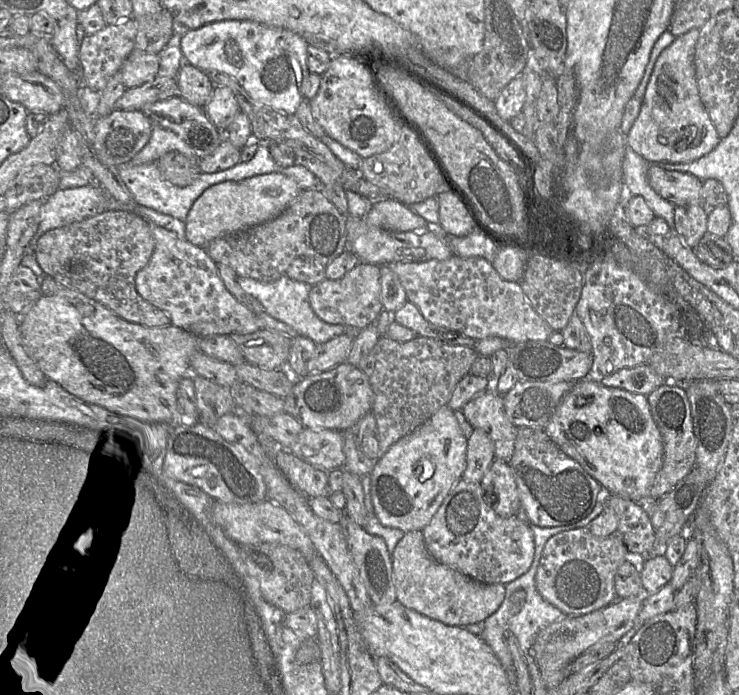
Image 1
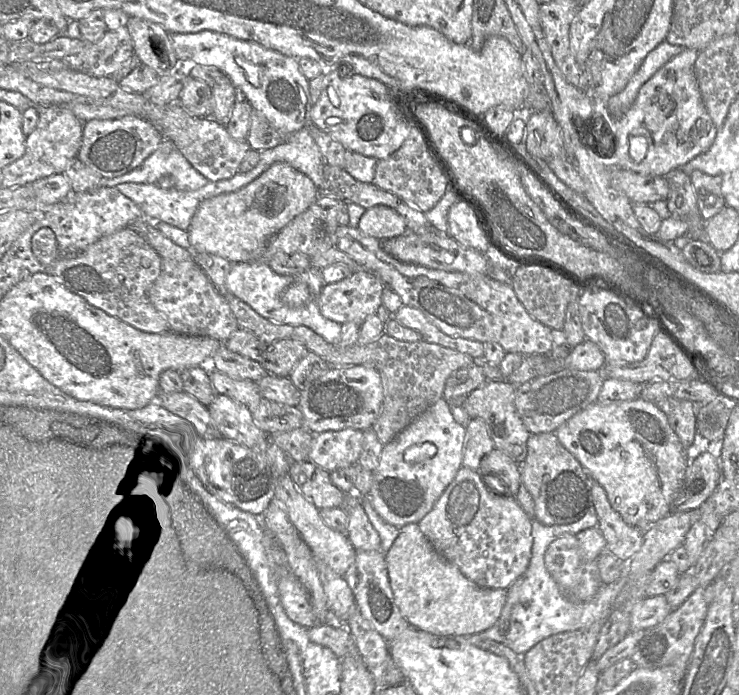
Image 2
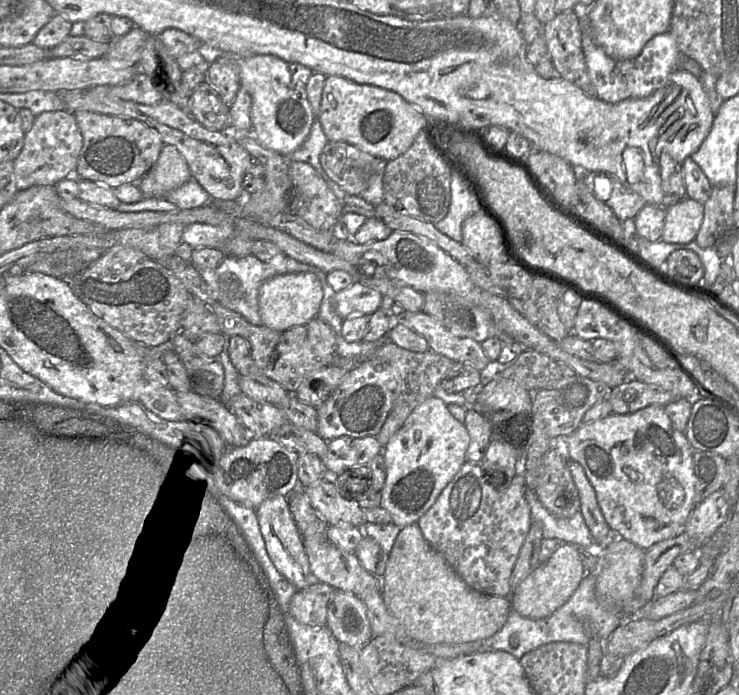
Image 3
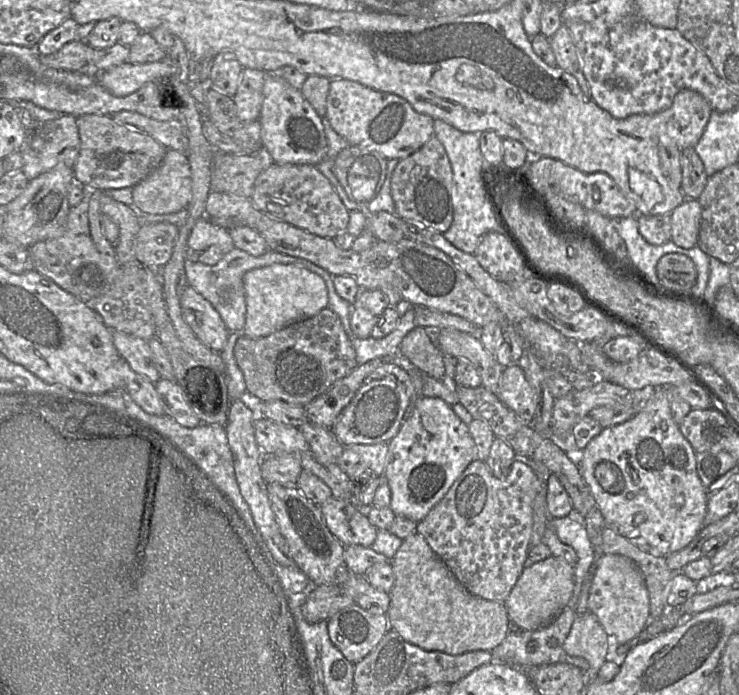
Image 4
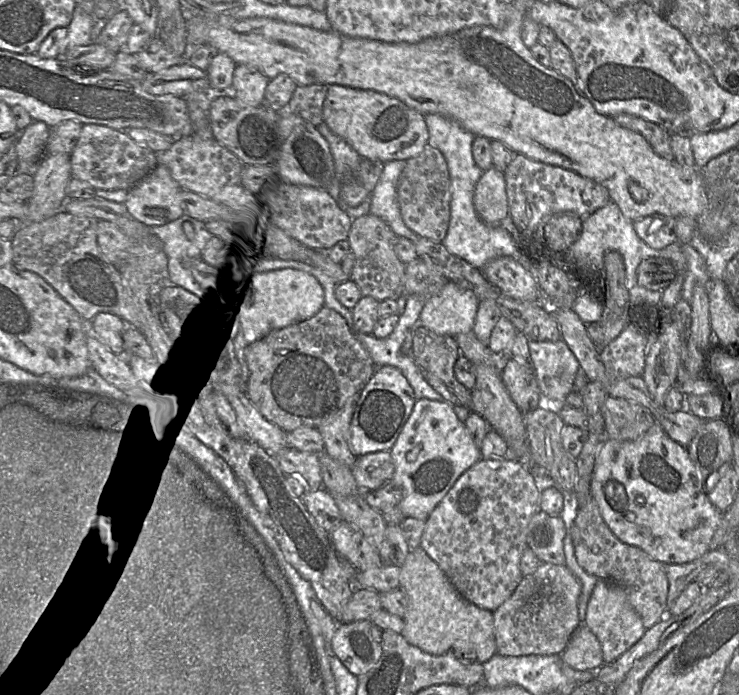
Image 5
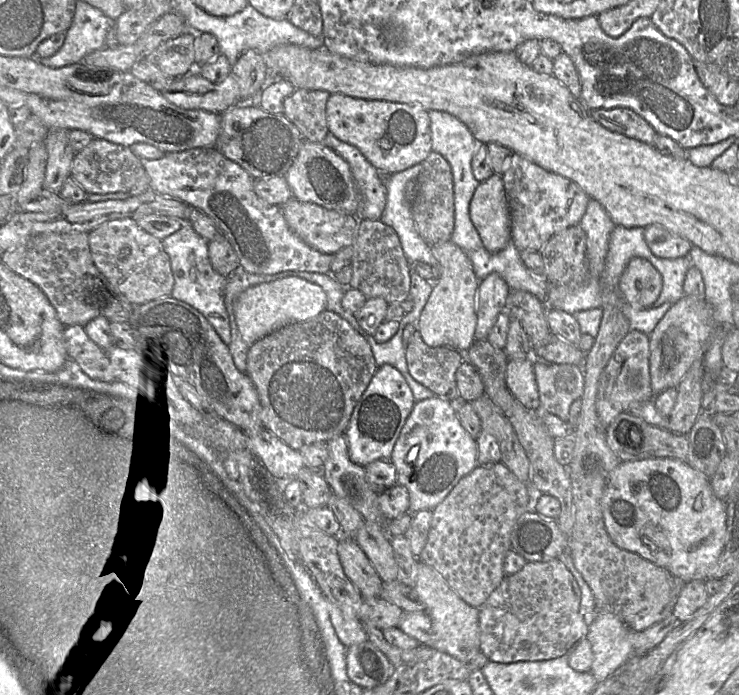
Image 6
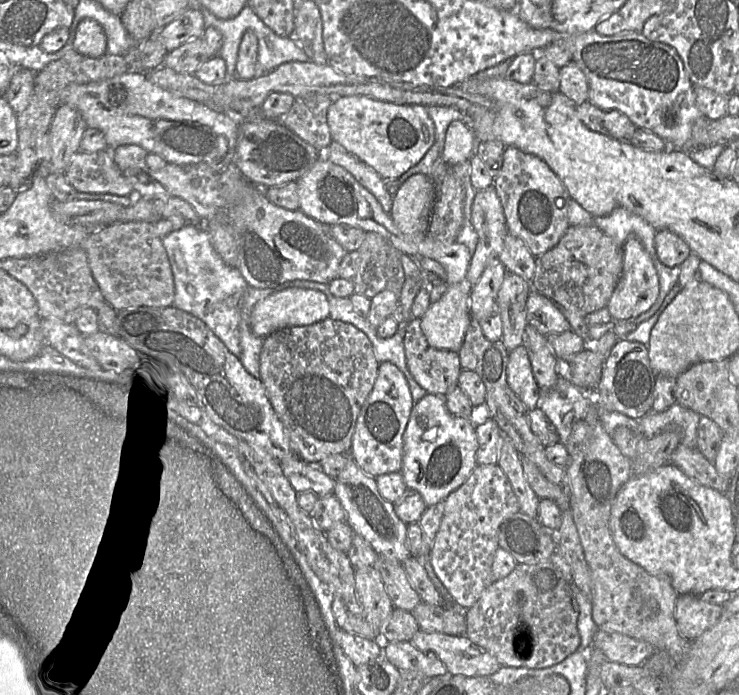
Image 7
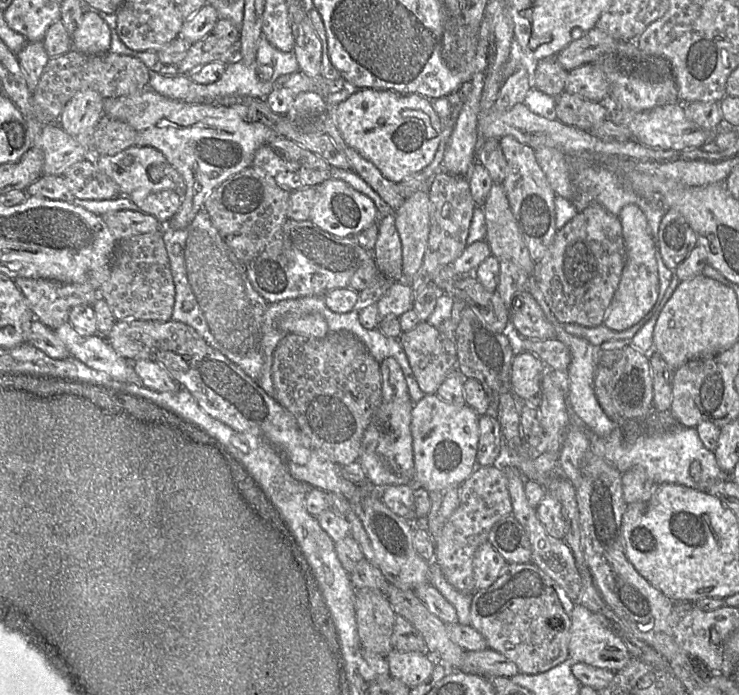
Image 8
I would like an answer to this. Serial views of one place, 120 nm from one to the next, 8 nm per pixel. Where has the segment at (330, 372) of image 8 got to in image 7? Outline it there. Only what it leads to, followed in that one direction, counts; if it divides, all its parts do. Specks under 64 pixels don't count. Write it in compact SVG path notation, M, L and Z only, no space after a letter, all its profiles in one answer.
M330 317L310 325L279 329L263 338L260 379L296 456L318 464L330 455L349 454L356 421L372 391L378 367L368 337L352 324Z

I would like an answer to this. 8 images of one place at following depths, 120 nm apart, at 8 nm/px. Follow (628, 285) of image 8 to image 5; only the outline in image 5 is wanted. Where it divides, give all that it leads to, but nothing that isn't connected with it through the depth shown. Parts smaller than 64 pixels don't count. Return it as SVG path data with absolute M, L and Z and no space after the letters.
M650 257L637 268L637 283L650 291L663 291L677 278L672 262L663 257Z

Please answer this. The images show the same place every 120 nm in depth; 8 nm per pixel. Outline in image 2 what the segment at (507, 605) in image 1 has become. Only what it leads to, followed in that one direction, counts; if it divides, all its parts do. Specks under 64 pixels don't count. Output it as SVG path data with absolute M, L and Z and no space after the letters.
M521 482L516 500L532 522L532 552L526 572L519 578L518 601L513 605L510 616L510 629L502 632L497 623L488 632L486 639L504 644L514 653L524 655L534 645L545 638L580 628L588 627L600 619L607 619L611 614L615 600L627 582L628 564L622 563L621 576L615 582L600 586L596 595L587 602L575 601L566 596L547 572L544 565L544 554L549 544L564 535L576 536L578 533L596 527L598 523L594 507L578 521L566 525L544 525L535 518L535 504L531 494Z

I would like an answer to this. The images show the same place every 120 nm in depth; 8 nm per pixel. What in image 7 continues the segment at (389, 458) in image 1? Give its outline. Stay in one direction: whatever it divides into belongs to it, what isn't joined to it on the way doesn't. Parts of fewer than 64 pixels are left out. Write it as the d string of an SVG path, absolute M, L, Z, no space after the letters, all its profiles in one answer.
M427 393L412 407L403 434L403 462L400 472L407 488L419 492L425 504L429 507L443 501L467 480L478 465L476 463L477 449L476 426L471 420L452 414L446 406L444 397Z

